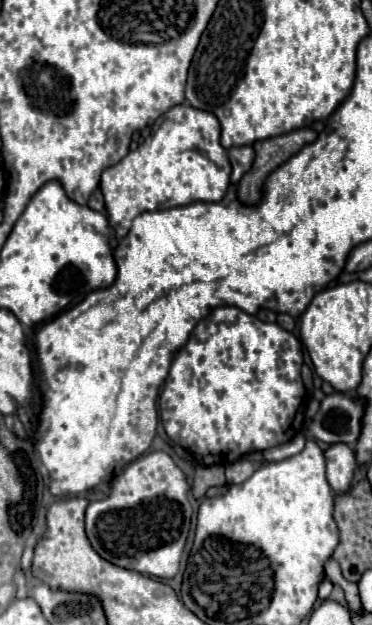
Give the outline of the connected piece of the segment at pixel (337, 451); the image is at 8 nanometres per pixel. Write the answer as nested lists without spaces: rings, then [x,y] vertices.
[[[332,444],[328,450],[324,450],[326,458],[326,468],[328,468],[328,482],[336,494],[342,494],[348,490],[356,460],[354,460],[354,450],[348,444]]]

